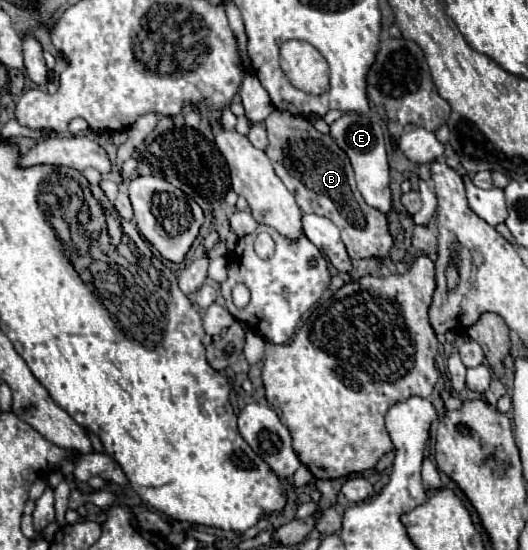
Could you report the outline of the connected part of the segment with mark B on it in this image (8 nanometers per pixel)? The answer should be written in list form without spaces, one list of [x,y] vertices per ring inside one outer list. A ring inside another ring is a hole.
[[[274,111],[266,121],[268,149],[276,175],[296,197],[298,207],[304,213],[316,213],[328,217],[342,235],[346,251],[352,259],[384,257],[392,249],[392,235],[386,225],[384,213],[370,207],[354,183],[354,173],[346,153],[332,141],[330,135],[316,131],[306,119],[290,113]]]

